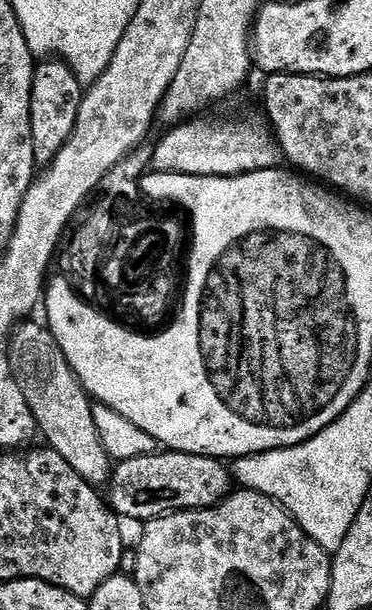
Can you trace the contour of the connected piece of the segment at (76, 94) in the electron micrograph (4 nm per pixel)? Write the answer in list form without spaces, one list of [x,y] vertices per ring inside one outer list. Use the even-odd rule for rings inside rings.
[[[48,58],[37,65],[31,88],[31,134],[37,165],[51,165],[69,142],[70,136],[76,131],[84,95],[84,87],[67,63]]]

